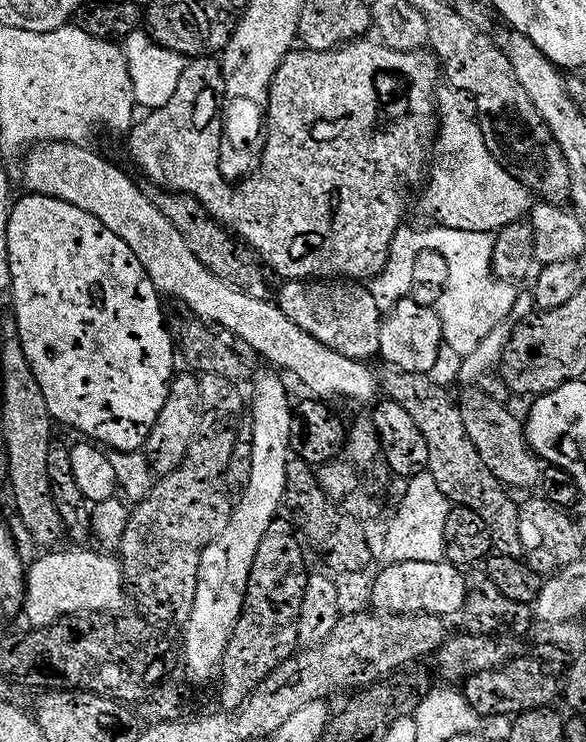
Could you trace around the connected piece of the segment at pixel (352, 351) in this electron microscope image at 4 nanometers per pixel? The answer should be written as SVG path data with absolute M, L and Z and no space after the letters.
M290 280L283 285L279 308L302 331L310 333L326 347L359 361L371 361L380 356L380 304L356 282L305 282Z

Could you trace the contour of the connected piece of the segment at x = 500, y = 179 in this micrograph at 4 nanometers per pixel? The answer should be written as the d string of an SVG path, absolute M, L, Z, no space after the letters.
M450 102L446 107L446 111L442 116L442 123L438 128L438 152L440 148L440 157L436 160L436 169L432 172L432 181L429 182L424 197L420 197L418 200L418 208L428 208L428 218L433 223L451 230L493 235L504 227L519 222L529 215L528 194L530 192L524 180L515 171L512 171L513 173L507 172L500 165L500 160L492 153L492 148L488 145L488 140L484 137L479 122L471 120L466 113L467 111L464 108L458 107L453 102Z

